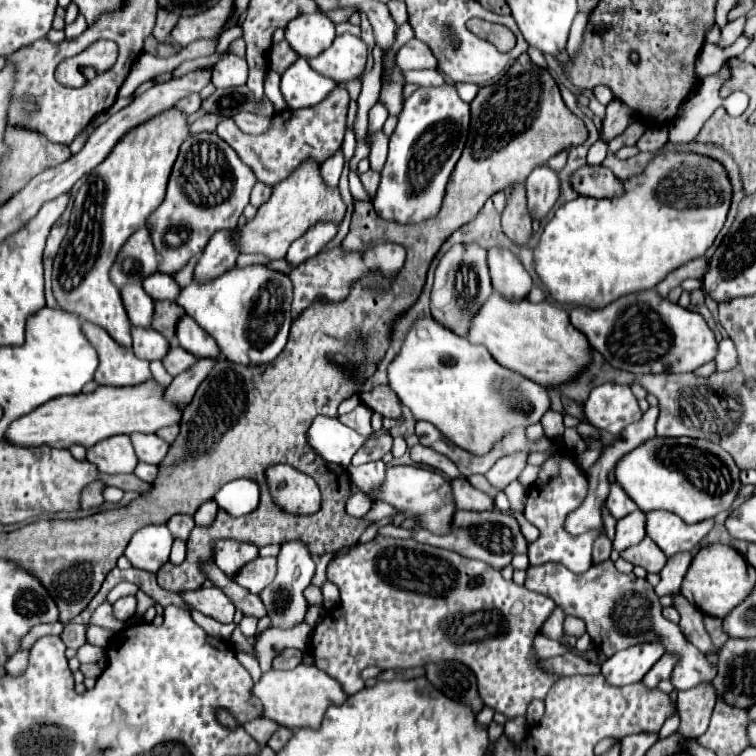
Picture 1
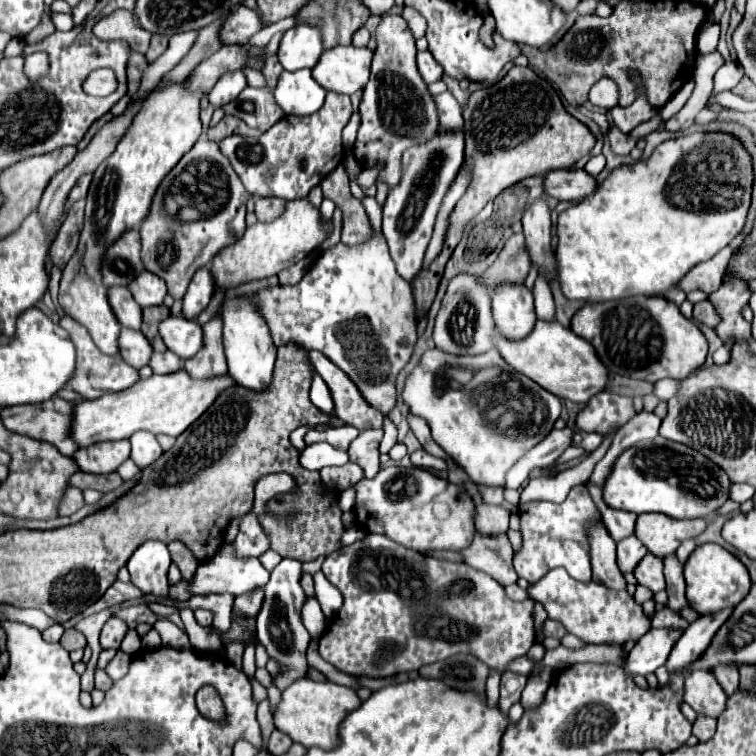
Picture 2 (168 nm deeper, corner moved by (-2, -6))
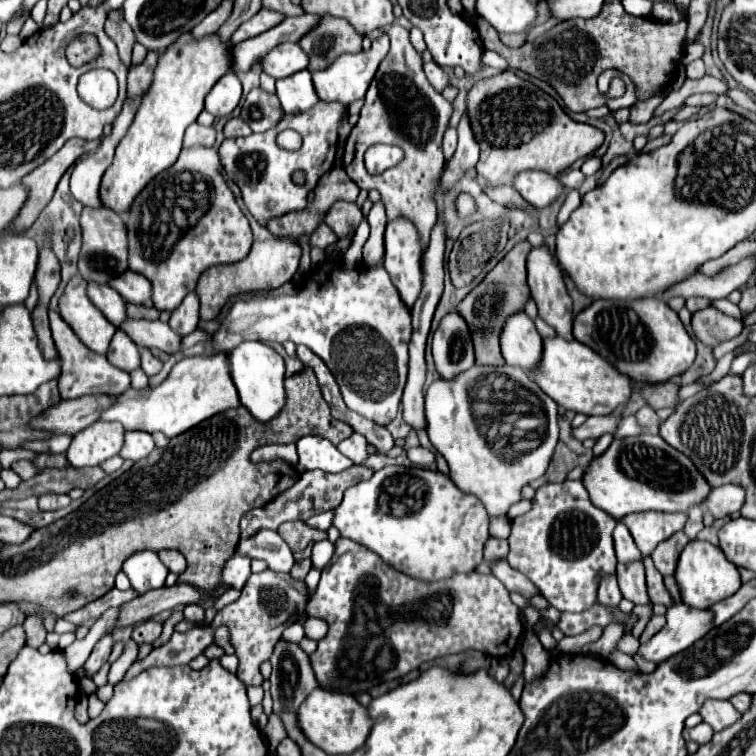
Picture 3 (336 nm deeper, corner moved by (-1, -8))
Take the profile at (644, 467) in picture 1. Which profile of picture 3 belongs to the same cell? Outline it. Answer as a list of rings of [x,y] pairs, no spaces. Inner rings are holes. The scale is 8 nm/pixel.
[[[658,434],[614,438],[602,456],[590,460],[582,484],[590,494],[590,502],[616,520],[646,510],[686,512],[690,506],[700,504],[710,492],[708,482],[696,466],[682,452],[668,446]]]

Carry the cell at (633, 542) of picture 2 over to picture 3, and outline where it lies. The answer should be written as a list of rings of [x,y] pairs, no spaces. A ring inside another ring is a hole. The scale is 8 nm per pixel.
[[[640,562],[618,564],[618,584],[620,584],[620,592],[626,600],[640,604],[640,606],[650,604],[650,598],[646,594],[644,566]]]

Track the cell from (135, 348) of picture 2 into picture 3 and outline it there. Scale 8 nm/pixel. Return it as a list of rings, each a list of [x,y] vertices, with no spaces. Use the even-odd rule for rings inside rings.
[[[118,330],[112,338],[106,356],[110,364],[114,364],[116,368],[124,368],[126,372],[132,372],[140,366],[140,350],[122,330]]]

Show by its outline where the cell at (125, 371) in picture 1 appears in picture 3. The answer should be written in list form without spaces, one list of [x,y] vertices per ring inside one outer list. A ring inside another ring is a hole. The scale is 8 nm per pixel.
[[[50,310],[48,318],[50,318],[50,330],[52,330],[52,338],[54,338],[58,356],[62,360],[62,372],[60,372],[58,386],[60,386],[60,396],[64,400],[80,398],[80,396],[86,396],[86,394],[114,394],[114,396],[120,396],[130,388],[130,374],[112,366],[106,360],[106,356],[88,350],[78,340],[78,336],[72,332],[72,328],[60,318],[58,312]]]

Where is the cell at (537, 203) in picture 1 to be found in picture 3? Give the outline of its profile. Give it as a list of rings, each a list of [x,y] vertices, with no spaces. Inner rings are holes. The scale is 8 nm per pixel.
[[[548,246],[542,248],[532,248],[532,252],[528,254],[528,286],[532,290],[532,298],[538,306],[538,316],[550,324],[558,336],[572,340],[572,298],[566,292],[564,280],[562,280],[562,272],[560,268],[554,264]]]

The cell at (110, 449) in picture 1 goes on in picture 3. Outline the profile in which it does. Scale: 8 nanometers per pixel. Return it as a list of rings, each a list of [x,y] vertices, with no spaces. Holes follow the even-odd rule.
[[[96,420],[92,426],[80,430],[66,452],[70,466],[98,466],[106,458],[116,456],[124,444],[124,432],[120,424],[104,420]]]

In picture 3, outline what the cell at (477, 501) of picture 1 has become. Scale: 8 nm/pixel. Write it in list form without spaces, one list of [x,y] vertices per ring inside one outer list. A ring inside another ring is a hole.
[[[490,538],[488,544],[484,546],[484,562],[492,564],[496,560],[504,560],[508,556],[508,540],[498,540]]]

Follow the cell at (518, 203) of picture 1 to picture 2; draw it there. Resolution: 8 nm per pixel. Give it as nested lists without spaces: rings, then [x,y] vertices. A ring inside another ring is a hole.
[[[513,234],[507,238],[503,250],[499,252],[499,258],[495,264],[483,274],[485,282],[493,288],[497,282],[523,282],[531,266],[531,258],[525,246],[523,234]]]

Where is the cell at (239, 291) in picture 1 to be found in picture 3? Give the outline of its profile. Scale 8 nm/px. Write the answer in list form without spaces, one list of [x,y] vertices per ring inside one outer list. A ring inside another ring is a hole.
[[[242,342],[230,352],[230,370],[232,380],[238,388],[238,396],[244,408],[252,414],[258,422],[268,422],[282,412],[286,404],[286,390],[284,390],[284,360],[276,354],[270,346],[262,342]]]

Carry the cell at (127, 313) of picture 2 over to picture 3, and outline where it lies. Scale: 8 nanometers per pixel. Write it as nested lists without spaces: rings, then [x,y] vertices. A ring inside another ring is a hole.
[[[92,280],[88,282],[88,298],[92,300],[92,304],[114,324],[118,326],[124,318],[126,318],[126,302],[122,300],[122,296],[110,288],[108,284],[92,284]]]

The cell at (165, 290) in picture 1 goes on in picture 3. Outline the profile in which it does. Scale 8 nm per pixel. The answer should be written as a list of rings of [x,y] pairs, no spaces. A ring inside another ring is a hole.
[[[128,270],[128,272],[124,272],[124,276],[118,276],[116,280],[112,280],[110,286],[126,302],[132,302],[132,304],[142,304],[144,300],[150,300],[150,292],[152,292],[150,282],[142,274],[136,274],[132,270]]]

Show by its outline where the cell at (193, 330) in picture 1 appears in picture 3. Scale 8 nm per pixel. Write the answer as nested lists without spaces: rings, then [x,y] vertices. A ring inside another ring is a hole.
[[[126,318],[124,324],[120,324],[120,330],[126,332],[130,340],[136,340],[138,348],[160,348],[168,354],[176,354],[182,340],[168,324],[160,320],[148,322],[148,320]]]

